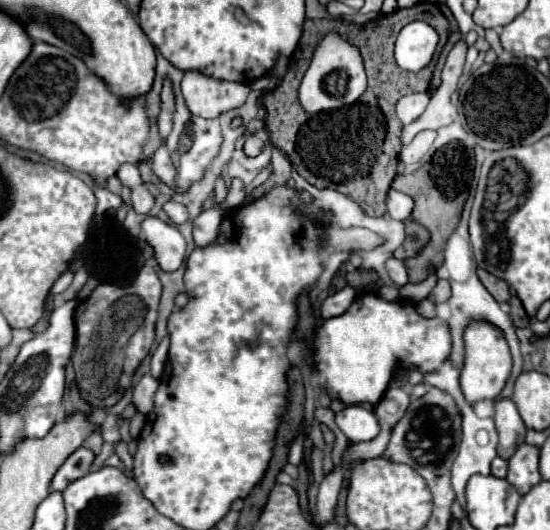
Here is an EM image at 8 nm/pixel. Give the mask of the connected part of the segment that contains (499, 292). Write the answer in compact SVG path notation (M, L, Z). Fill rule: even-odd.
M478 269L478 277L498 303L504 303L504 301L510 299L510 289L508 289L508 283L504 283L504 279L498 279L484 269Z

